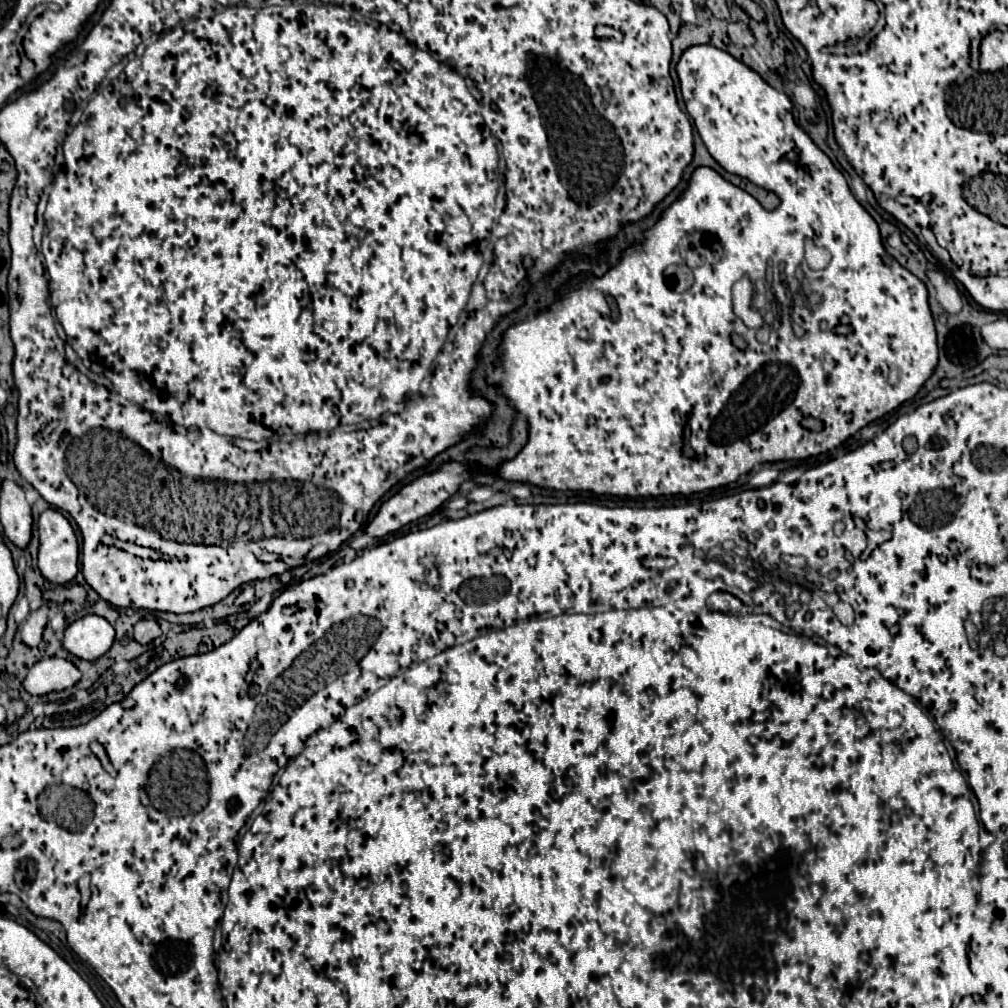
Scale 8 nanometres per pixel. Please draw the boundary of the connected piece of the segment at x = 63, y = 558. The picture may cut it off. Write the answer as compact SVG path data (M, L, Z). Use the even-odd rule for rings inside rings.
M49 508L39 516L39 554L37 566L51 584L67 584L77 576L79 546L69 520Z

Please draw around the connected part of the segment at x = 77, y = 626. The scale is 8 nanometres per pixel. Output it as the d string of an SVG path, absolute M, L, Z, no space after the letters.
M85 616L67 626L63 634L63 648L77 658L97 660L115 640L113 626L101 616Z

